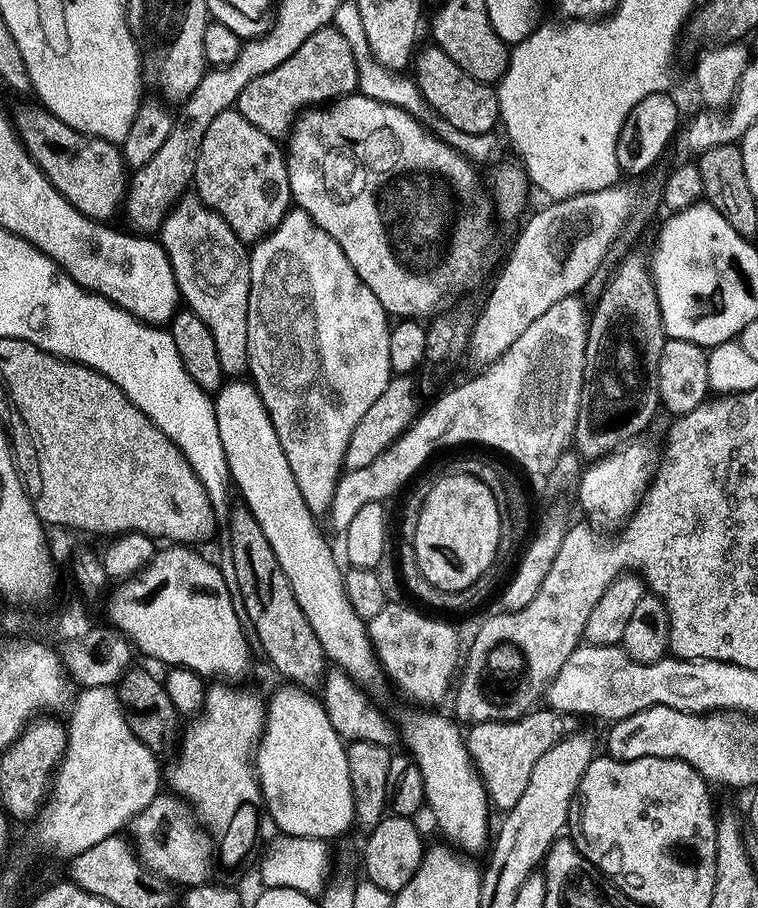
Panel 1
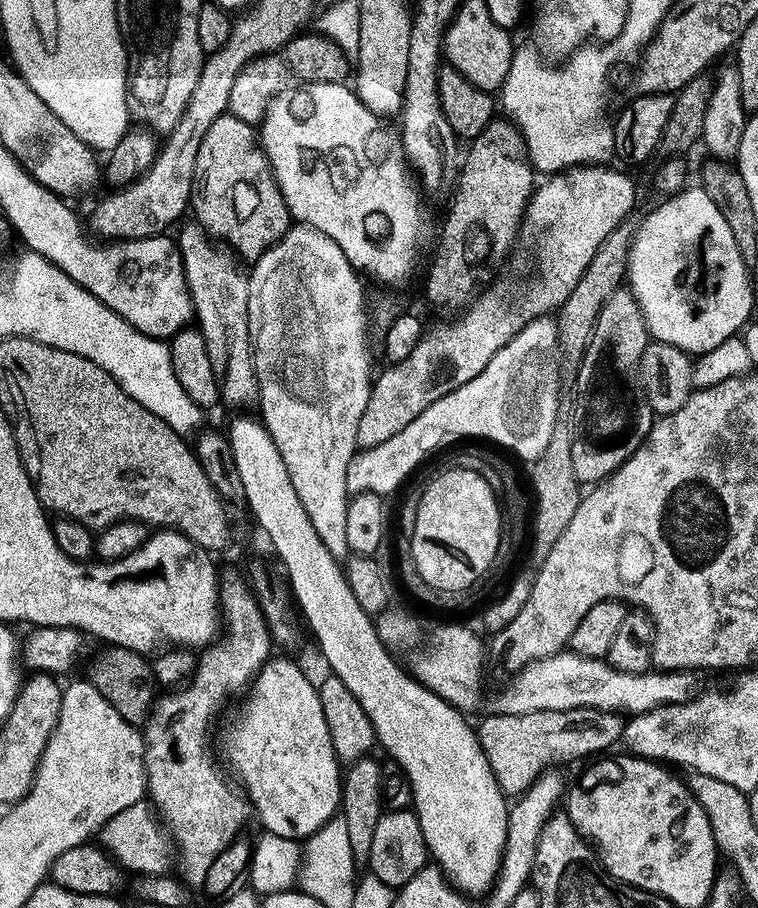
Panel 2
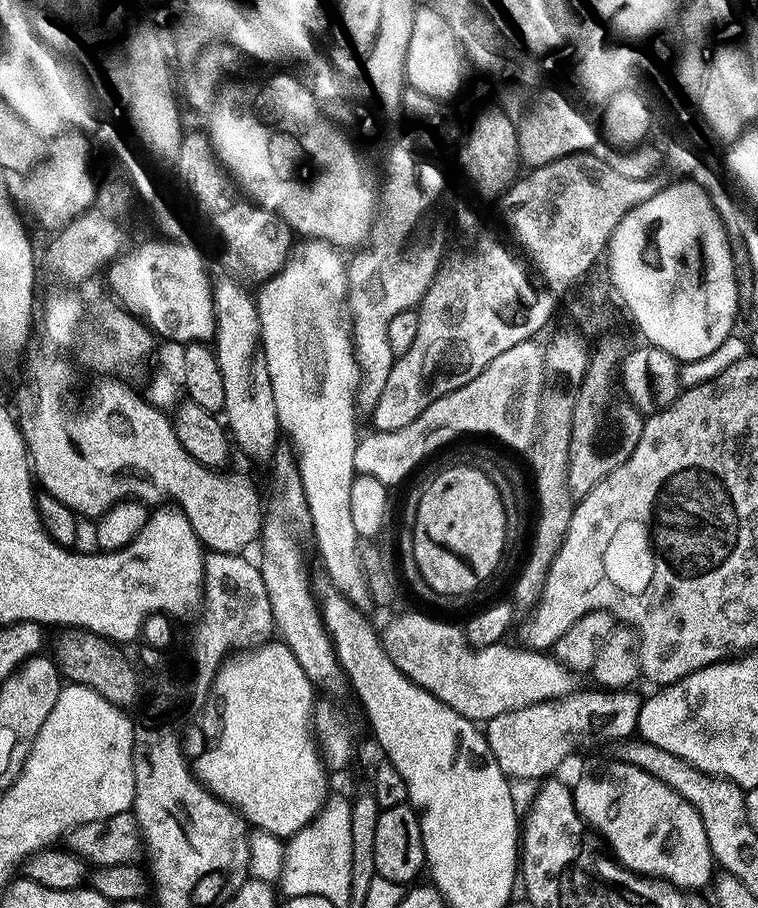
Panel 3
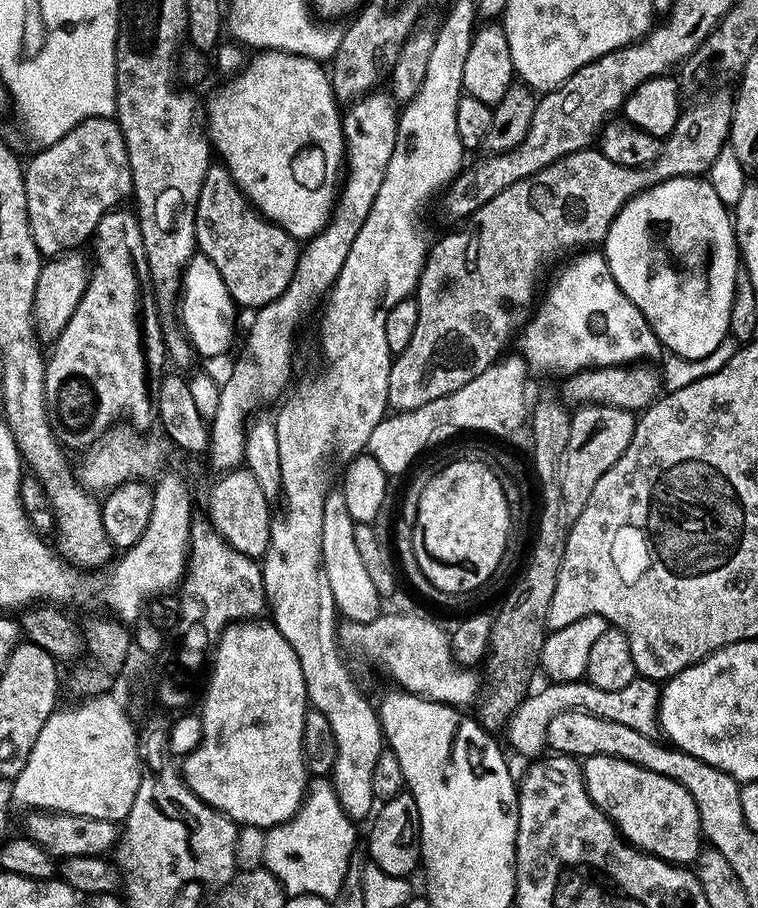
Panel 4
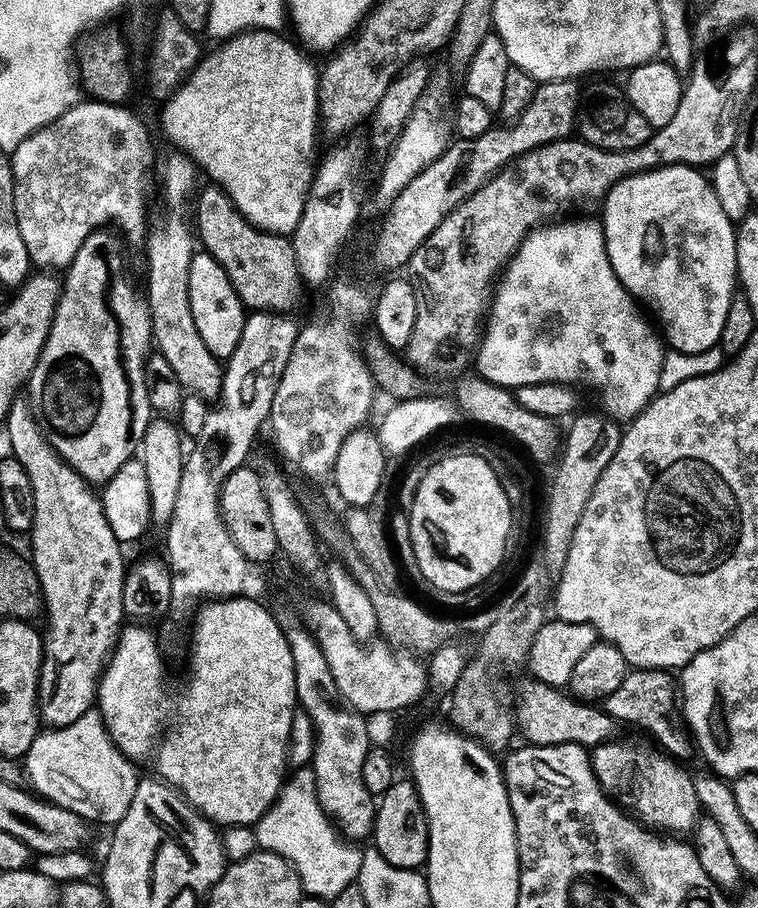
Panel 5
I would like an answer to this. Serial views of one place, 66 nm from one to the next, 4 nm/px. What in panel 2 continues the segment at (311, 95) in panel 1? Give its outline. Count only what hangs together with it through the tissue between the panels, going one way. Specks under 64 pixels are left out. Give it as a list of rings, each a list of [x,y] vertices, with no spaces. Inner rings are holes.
[[[299,34],[284,47],[265,55],[263,60],[253,61],[243,68],[234,79],[231,87],[227,111],[238,117],[242,122],[256,126],[263,120],[268,103],[285,88],[297,82],[321,84],[322,82],[340,82],[350,72],[350,62],[346,54],[333,40],[327,36]],[[266,67],[272,70],[273,78],[266,78]]]

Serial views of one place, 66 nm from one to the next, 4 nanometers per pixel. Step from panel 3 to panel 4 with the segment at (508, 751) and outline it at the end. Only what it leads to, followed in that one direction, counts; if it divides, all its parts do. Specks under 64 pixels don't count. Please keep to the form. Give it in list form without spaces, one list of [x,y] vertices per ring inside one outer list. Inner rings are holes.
[[[637,678],[630,682],[630,686],[622,686],[622,690],[598,690],[588,682],[573,682],[558,684],[555,682],[547,685],[540,693],[529,695],[517,706],[516,712],[509,717],[506,725],[508,740],[516,752],[524,756],[532,756],[535,752],[543,753],[546,748],[546,733],[548,723],[555,713],[567,712],[570,708],[587,709],[596,715],[622,722],[622,726],[630,726],[639,732],[645,731],[644,720],[655,721],[660,710],[661,685],[657,681],[647,678]]]

